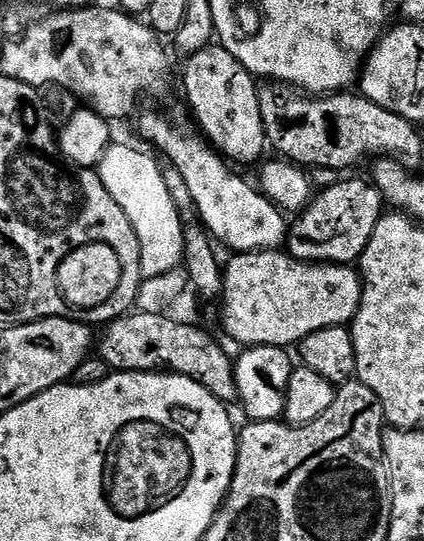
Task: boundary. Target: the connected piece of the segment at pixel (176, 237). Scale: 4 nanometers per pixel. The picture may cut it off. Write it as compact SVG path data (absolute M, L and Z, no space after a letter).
M112 143L100 159L99 173L106 190L136 230L142 252L139 261L142 275L146 279L157 278L180 267L185 257L187 228L164 182L160 164L135 148Z

